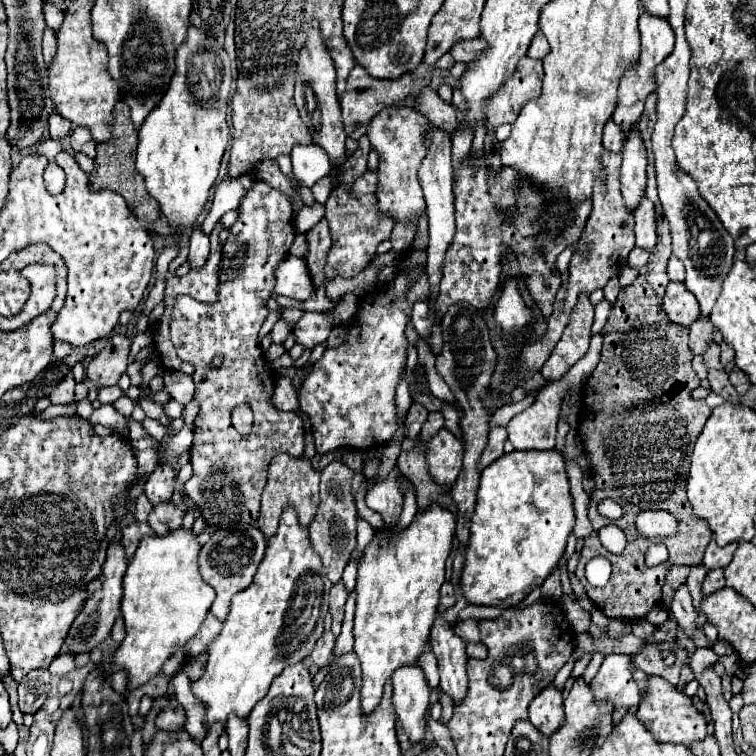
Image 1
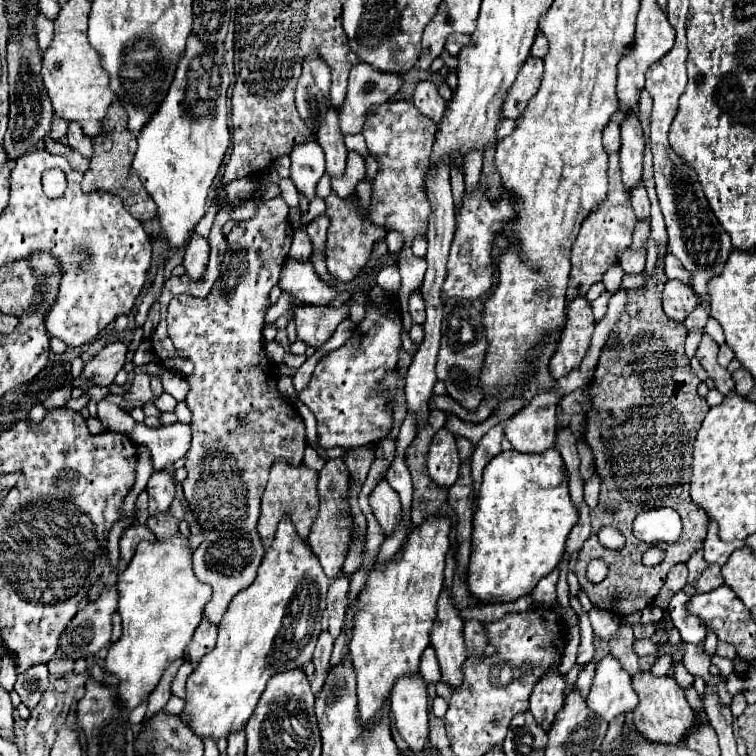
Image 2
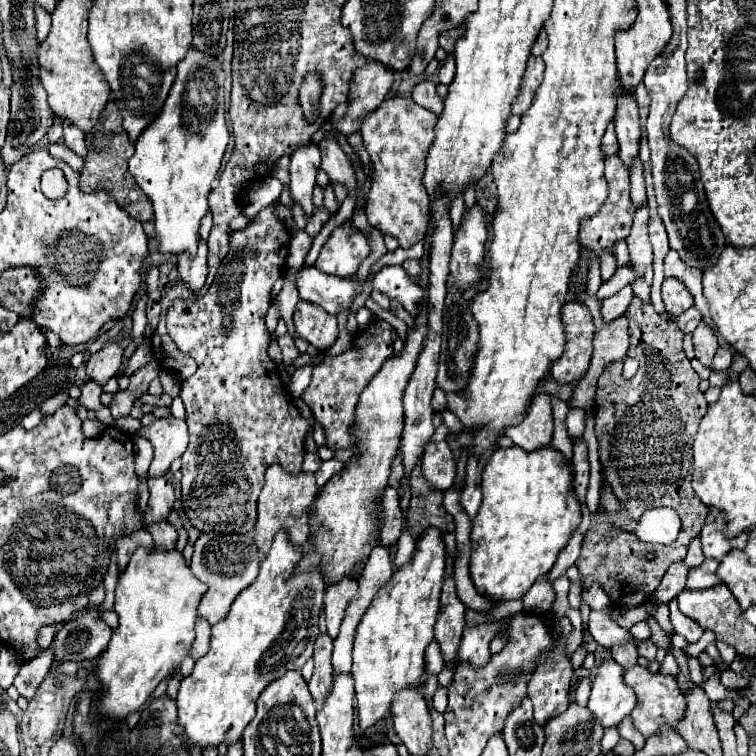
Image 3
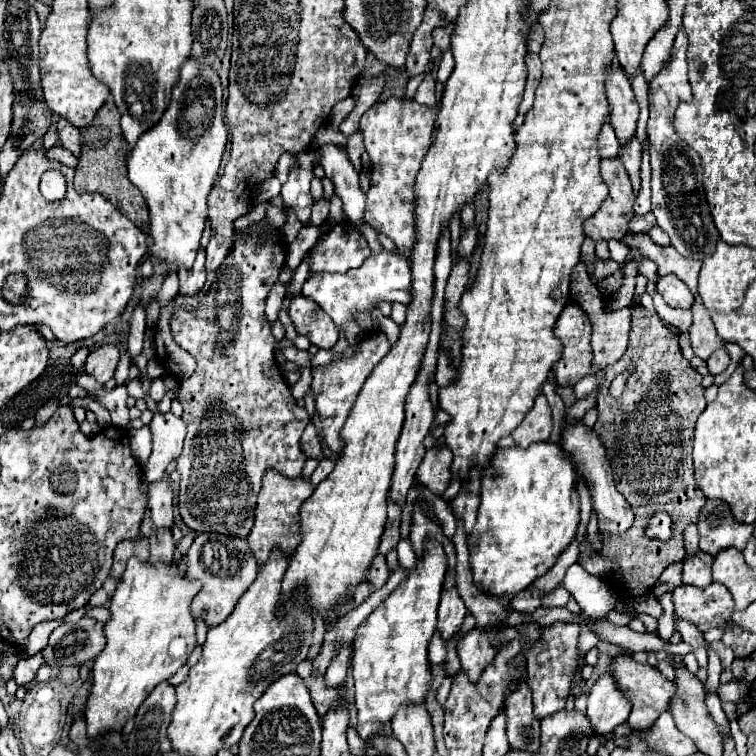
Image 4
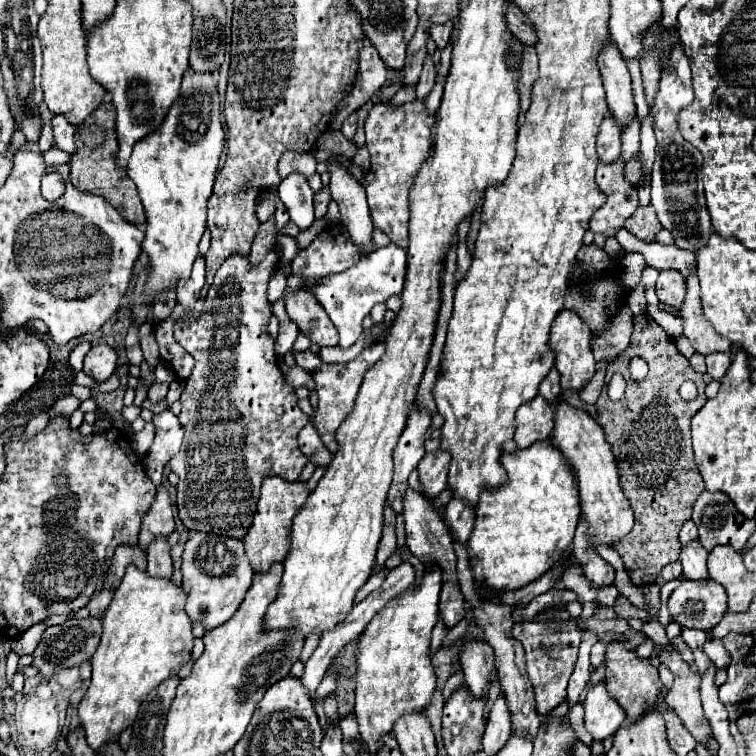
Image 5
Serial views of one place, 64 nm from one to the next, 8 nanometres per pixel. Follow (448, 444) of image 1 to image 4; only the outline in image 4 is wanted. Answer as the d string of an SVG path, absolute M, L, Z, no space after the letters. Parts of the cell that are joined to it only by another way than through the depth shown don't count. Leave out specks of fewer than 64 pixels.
M434 446L426 452L416 478L436 496L440 496L450 484L452 452L446 446Z

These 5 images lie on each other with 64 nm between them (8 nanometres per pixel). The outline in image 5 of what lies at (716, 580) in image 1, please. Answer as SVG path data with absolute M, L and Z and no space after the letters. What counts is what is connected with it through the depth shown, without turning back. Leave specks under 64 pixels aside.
M698 540L684 544L680 548L680 556L678 556L678 560L682 562L682 568L684 568L684 578L688 578L688 580L708 578L706 558L708 558L708 550Z

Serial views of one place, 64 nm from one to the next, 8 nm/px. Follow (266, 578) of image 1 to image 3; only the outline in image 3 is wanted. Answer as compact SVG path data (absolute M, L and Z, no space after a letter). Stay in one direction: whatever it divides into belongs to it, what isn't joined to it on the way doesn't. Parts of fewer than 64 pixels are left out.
M278 532L268 556L260 564L260 574L254 584L248 590L242 590L228 616L212 626L210 650L206 652L206 656L196 660L192 674L182 680L176 696L176 724L182 728L180 740L186 746L200 746L202 750L206 750L218 744L236 744L242 738L244 728L256 714L256 698L260 696L260 692L288 670L300 670L312 656L314 642L320 634L318 614L324 606L324 586L320 586L320 574L292 574L292 566L296 566L296 562L300 560L300 550L304 548L294 546L288 540L286 532Z

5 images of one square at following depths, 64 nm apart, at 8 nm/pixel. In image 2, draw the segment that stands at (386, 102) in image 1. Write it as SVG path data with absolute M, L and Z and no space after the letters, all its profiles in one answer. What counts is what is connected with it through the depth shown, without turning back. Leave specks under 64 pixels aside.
M366 62L356 64L350 70L350 82L346 102L340 108L342 134L358 134L368 114L372 114L382 102L388 102L402 86L402 76L392 72L380 72Z

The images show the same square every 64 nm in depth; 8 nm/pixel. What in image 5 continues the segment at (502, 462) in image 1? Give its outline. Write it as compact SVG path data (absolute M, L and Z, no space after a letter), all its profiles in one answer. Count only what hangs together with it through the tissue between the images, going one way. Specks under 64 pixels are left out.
M546 440L524 450L502 452L502 466L508 472L508 482L496 490L484 490L476 506L476 524L468 538L468 558L478 584L494 592L518 590L552 570L570 548L574 530L580 520L580 500L576 476L568 460Z

